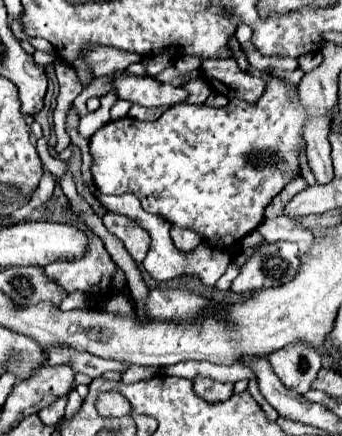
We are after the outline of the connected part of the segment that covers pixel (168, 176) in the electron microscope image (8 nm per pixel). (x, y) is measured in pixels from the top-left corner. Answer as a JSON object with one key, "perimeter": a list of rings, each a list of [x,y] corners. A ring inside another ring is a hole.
{"perimeter":[[[271,77],[257,103],[233,97],[225,107],[177,105],[155,121],[135,121],[131,117],[109,121],[91,137],[93,177],[101,193],[135,193],[147,213],[161,215],[181,227],[191,227],[211,247],[227,249],[251,233],[263,221],[265,205],[289,181],[301,175],[299,153],[305,147],[303,131],[307,121],[309,115],[299,101],[297,85],[287,85],[281,77]]]}

